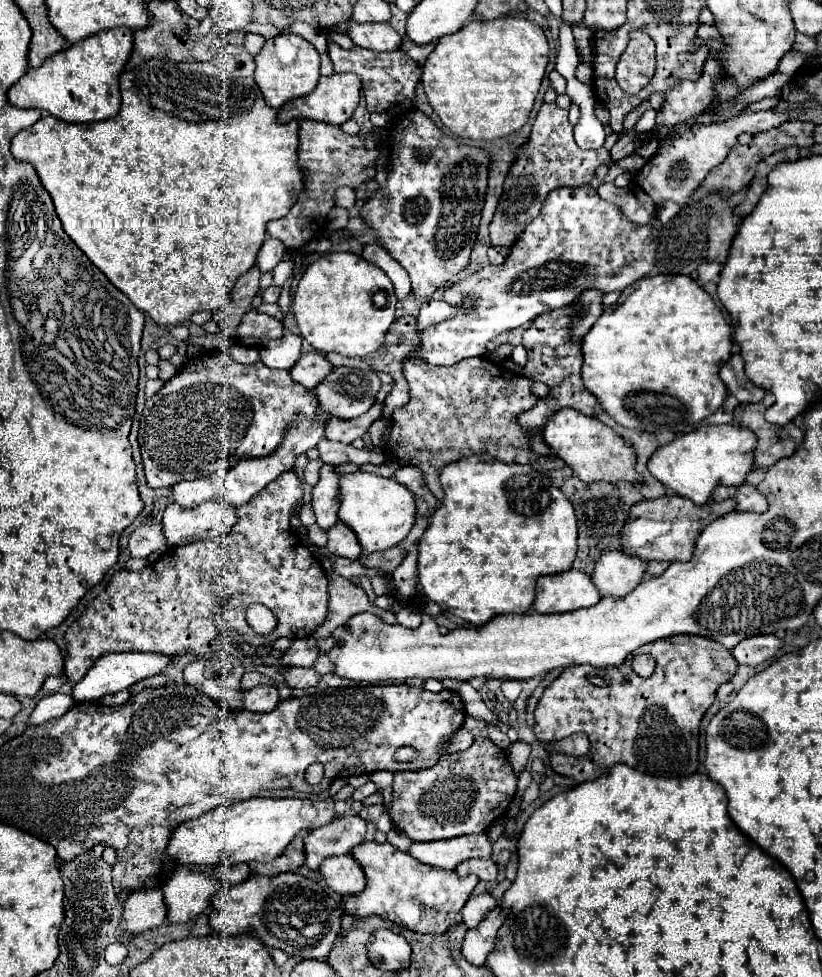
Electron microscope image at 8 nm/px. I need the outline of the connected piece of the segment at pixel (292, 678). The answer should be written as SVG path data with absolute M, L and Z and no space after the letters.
M280 668L280 672L286 676L290 688L312 688L320 680L314 668Z

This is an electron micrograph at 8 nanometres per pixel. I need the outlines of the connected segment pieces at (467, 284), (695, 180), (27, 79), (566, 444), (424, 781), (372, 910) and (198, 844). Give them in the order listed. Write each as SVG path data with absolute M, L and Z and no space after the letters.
M592 186L556 188L546 196L538 218L528 224L528 228L524 228L520 240L516 240L516 244L510 248L510 254L502 266L486 266L476 274L462 276L444 290L444 302L458 308L466 298L472 298L474 310L458 310L454 318L426 326L422 332L422 348L416 352L416 356L436 366L452 366L470 356L484 356L488 342L498 334L520 328L522 324L532 322L536 316L554 308L570 306L588 288L600 288L602 292L622 292L654 268L654 256L656 234L652 226L638 226L626 220L620 208L602 200Z
M760 110L760 112L742 112L740 116L734 116L722 124L710 124L710 126L692 126L684 130L682 134L668 138L656 156L644 164L644 168L636 174L636 184L652 196L656 204L664 200L674 200L678 206L684 206L690 198L690 194L700 186L704 176L722 164L728 156L728 152L736 146L736 138L742 132L764 132L770 128L776 128L784 122L792 120L792 114L782 112L782 110Z
M114 28L98 32L90 38L84 38L76 44L72 44L68 50L58 52L56 56L48 58L40 68L28 70L10 90L8 100L18 108L40 108L64 122L94 122L94 120L106 120L118 114L120 110L120 86L118 76L124 68L124 64L130 58L132 52L132 30L128 28Z
M562 408L544 426L544 440L556 452L556 456L562 458L574 470L574 474L582 482L640 482L640 474L634 468L636 450L626 444L626 440L618 436L612 428L608 428L596 418L584 416L582 412L576 412L572 408Z
M474 738L468 750L442 756L432 768L394 774L392 822L414 842L478 834L508 812L514 796L516 776L506 752L490 738Z
M362 842L350 850L366 876L366 888L360 894L342 898L342 908L352 916L382 916L400 924L412 932L444 934L450 926L462 922L462 908L468 902L472 890L478 884L474 874L460 878L454 870L440 870L426 866L406 852L400 852L392 844Z
M250 798L226 808L214 808L174 828L166 854L178 864L236 866L240 862L270 862L284 852L300 830L314 830L334 820L332 802L300 798Z

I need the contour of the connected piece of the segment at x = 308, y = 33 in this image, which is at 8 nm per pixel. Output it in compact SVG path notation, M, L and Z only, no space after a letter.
M296 22L296 24L292 24L290 32L302 36L304 40L308 40L308 42L310 42L310 44L312 44L320 54L327 51L328 41L326 35L323 31L318 30L318 28L312 28L312 26L306 24L306 22Z

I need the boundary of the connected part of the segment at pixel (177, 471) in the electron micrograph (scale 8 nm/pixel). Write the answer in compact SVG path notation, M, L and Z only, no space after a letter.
M214 352L204 358L188 360L152 398L146 398L140 416L138 442L150 488L170 488L182 480L230 470L240 460L268 456L278 448L288 424L296 412L316 412L316 398L308 388L296 384L288 370L272 370L260 360L254 364L238 364L226 352Z

